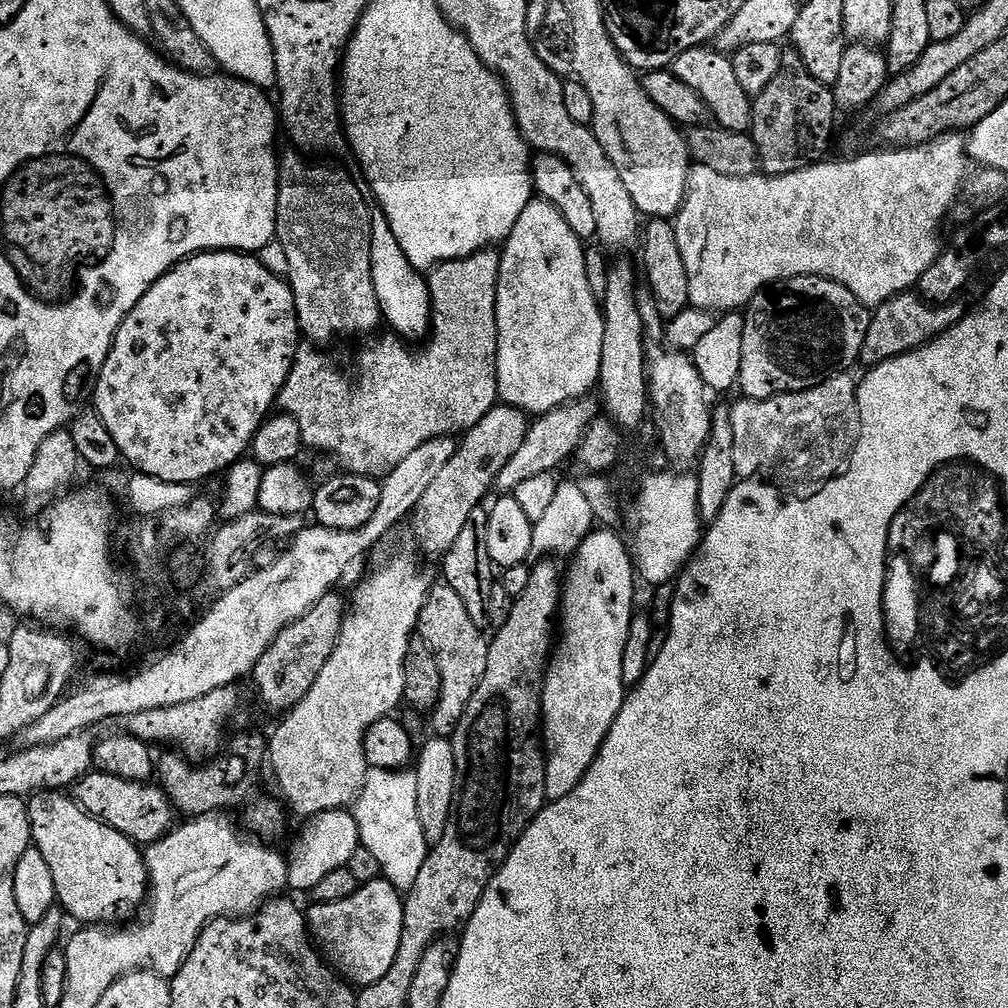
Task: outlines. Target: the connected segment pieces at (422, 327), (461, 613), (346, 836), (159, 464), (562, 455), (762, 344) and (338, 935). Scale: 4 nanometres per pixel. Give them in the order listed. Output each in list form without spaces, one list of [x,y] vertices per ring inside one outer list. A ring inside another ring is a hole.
[[[378,210],[373,211],[370,234],[374,294],[378,294],[378,306],[383,323],[389,324],[392,327],[389,329],[405,341],[423,341],[432,327],[432,299],[428,281],[414,266],[410,266],[406,254],[402,254],[402,246],[398,246],[398,238],[394,238],[394,230],[390,230],[390,222],[386,222],[386,218]]]
[[[436,586],[428,593],[426,602],[422,606],[418,634],[424,639],[426,646],[430,646],[438,662],[438,670],[442,670],[445,674],[452,672],[479,674],[486,670],[489,637],[485,629],[474,626],[474,621],[466,611],[462,598],[458,598],[458,594],[454,594],[452,588]]]
[[[337,810],[335,812],[319,812],[316,816],[311,817],[307,821],[308,824],[296,836],[296,841],[289,848],[286,848],[286,859],[288,862],[288,888],[291,891],[311,893],[314,886],[318,886],[318,882],[322,882],[322,878],[326,878],[326,874],[330,874],[339,868],[349,867],[353,862],[352,855],[358,852],[360,848],[360,831],[356,825],[356,817],[351,811]]]
[[[227,250],[198,252],[195,256],[189,256],[182,263],[174,265],[165,276],[158,278],[158,282],[154,282],[150,290],[146,290],[146,294],[134,306],[134,310],[126,314],[122,326],[116,331],[116,337],[112,339],[112,349],[100,375],[94,381],[96,413],[102,418],[102,422],[106,422],[106,430],[110,430],[114,442],[118,442],[121,457],[125,461],[129,460],[137,473],[152,475],[162,482],[199,485],[199,480],[208,480],[219,472],[227,473],[232,465],[245,459],[255,435],[277,407],[280,391],[290,374],[296,353],[301,351],[300,340],[302,341],[302,333],[294,294],[285,277],[276,276],[270,270],[266,270],[266,266],[262,266],[260,257],[256,254]]]
[[[573,400],[571,404],[563,404],[560,408],[537,415],[529,423],[526,442],[522,442],[518,454],[514,454],[514,458],[510,458],[510,462],[502,468],[502,474],[498,474],[495,491],[500,494],[512,494],[522,482],[529,481],[538,474],[555,473],[556,468],[562,467],[567,460],[571,461],[580,449],[586,430],[592,425],[593,420],[597,419],[598,404],[593,400]]]
[[[795,276],[779,280],[763,288],[748,303],[743,313],[746,334],[742,334],[742,370],[738,385],[743,399],[769,400],[787,392],[805,392],[835,376],[843,376],[848,368],[857,367],[862,342],[866,342],[866,330],[870,330],[872,312],[833,280],[821,276]]]
[[[377,878],[369,884],[361,883],[350,898],[333,904],[312,904],[309,909],[306,915],[311,935],[319,951],[326,957],[327,963],[343,979],[353,985],[363,986],[378,982],[378,978],[386,975],[386,970],[390,970],[390,965],[394,963],[394,958],[398,954],[398,942],[402,942],[402,918],[404,917],[402,894],[389,880]]]

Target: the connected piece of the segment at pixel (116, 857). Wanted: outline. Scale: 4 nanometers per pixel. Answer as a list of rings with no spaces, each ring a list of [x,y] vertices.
[[[60,790],[36,793],[28,800],[28,813],[33,845],[38,854],[46,858],[50,874],[54,878],[59,907],[71,919],[73,916],[74,919],[81,920],[79,923],[84,926],[112,926],[117,922],[131,921],[145,907],[149,886],[144,852],[133,840],[126,838],[126,834],[118,834],[118,830],[86,814],[86,810],[82,810],[71,795]]]

